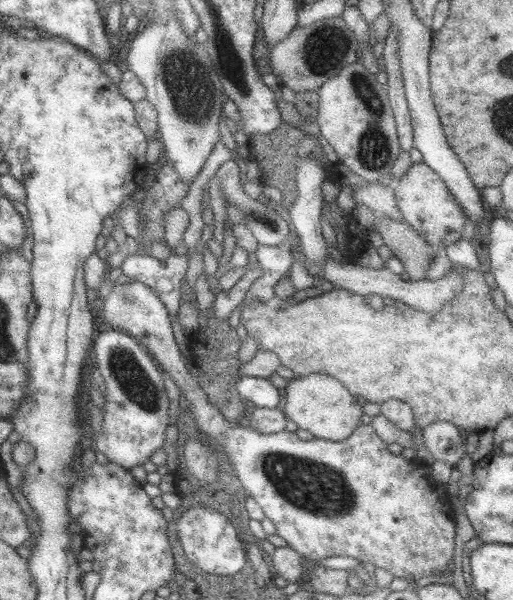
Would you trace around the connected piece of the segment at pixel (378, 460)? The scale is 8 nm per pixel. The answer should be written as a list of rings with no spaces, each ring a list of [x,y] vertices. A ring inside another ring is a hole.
[[[129,281],[125,285],[115,284],[111,289],[111,292],[107,294],[107,297],[103,299],[103,306],[101,307],[105,321],[115,327],[115,330],[119,330],[125,335],[132,336],[132,338],[146,348],[148,354],[156,361],[156,364],[160,369],[169,375],[171,381],[175,384],[175,387],[179,390],[179,395],[189,403],[188,409],[191,415],[192,431],[194,433],[203,433],[206,442],[210,444],[213,449],[224,453],[229,461],[232,463],[232,469],[236,478],[240,481],[240,484],[244,487],[244,490],[259,504],[264,516],[269,519],[274,527],[276,534],[285,541],[286,545],[294,549],[299,555],[309,560],[318,561],[324,557],[331,557],[335,555],[342,555],[355,558],[361,563],[372,563],[375,568],[386,569],[393,575],[393,578],[403,578],[406,580],[416,580],[419,577],[427,577],[429,575],[439,575],[445,569],[445,566],[449,564],[453,557],[453,537],[455,537],[453,505],[449,502],[449,496],[446,492],[446,484],[436,482],[431,477],[431,468],[429,465],[418,463],[415,460],[405,460],[400,454],[391,454],[386,447],[386,443],[380,439],[380,437],[374,433],[372,427],[367,424],[359,424],[358,427],[344,440],[341,441],[329,441],[324,439],[317,439],[311,437],[309,440],[302,440],[295,435],[295,432],[288,433],[285,430],[278,433],[263,434],[258,433],[253,429],[247,427],[233,427],[229,425],[227,421],[222,417],[222,413],[215,407],[214,404],[209,401],[207,394],[199,387],[197,381],[187,372],[184,362],[185,358],[179,352],[173,334],[171,333],[171,323],[167,316],[167,308],[164,303],[161,303],[159,296],[155,295],[147,285],[139,283],[137,281]]]

